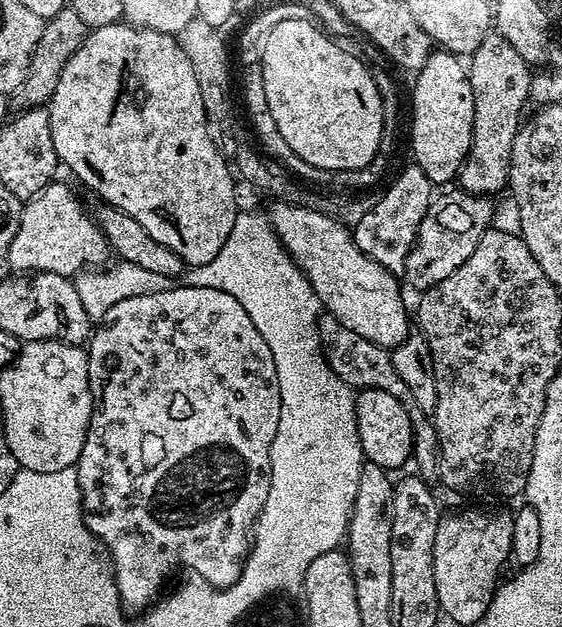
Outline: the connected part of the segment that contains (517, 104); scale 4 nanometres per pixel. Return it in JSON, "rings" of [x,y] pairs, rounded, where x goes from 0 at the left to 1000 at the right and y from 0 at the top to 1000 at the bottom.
{"rings":[[[875,51],[858,65],[854,77],[847,77],[847,83],[835,88],[833,116],[840,134],[840,153],[843,155],[843,215],[840,217],[836,241],[819,273],[819,297],[831,309],[879,313],[884,303],[899,305],[907,289],[911,230],[922,225],[922,209],[932,195],[929,174],[945,161],[943,126],[947,112],[925,93],[916,77],[911,77],[888,54]]]}

